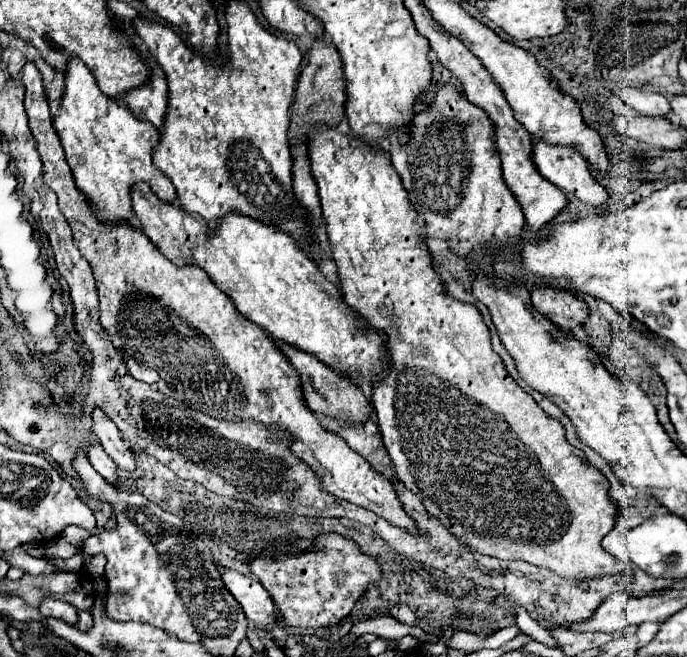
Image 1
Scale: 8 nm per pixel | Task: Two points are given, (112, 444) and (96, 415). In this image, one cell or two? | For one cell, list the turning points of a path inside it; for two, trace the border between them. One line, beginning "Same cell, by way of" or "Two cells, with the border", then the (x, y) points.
Same cell, by way of (107, 444)

